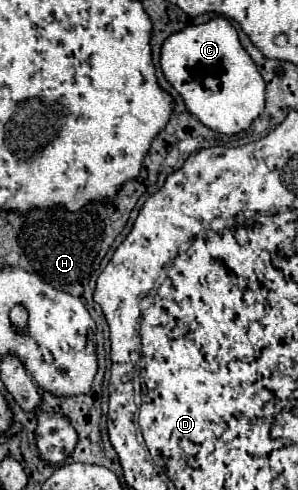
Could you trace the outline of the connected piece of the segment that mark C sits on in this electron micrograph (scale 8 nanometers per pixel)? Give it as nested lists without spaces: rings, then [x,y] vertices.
[[[214,17],[202,25],[190,25],[166,39],[160,67],[170,85],[182,95],[188,111],[208,129],[234,135],[250,127],[264,111],[266,83],[254,61],[238,43],[238,33],[224,17]]]

